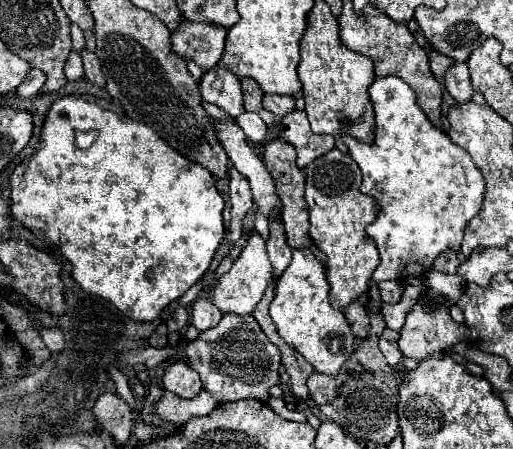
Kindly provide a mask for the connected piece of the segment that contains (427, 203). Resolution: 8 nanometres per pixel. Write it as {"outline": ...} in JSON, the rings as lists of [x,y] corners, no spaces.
{"outline":[[[382,77],[372,83],[368,93],[374,103],[376,141],[368,145],[350,135],[342,135],[342,137],[350,149],[352,159],[362,169],[364,181],[360,191],[364,195],[372,195],[378,205],[376,219],[366,227],[368,237],[374,241],[380,253],[380,265],[376,267],[372,279],[376,283],[386,279],[404,281],[410,277],[420,277],[428,269],[432,269],[440,253],[448,249],[452,251],[460,249],[464,227],[474,215],[480,213],[486,187],[484,187],[484,177],[478,171],[478,167],[472,163],[470,155],[462,147],[452,143],[448,139],[448,133],[432,125],[430,119],[424,115],[424,111],[420,111],[420,107],[416,105],[416,95],[408,87],[408,83],[404,83],[398,77]]]}

